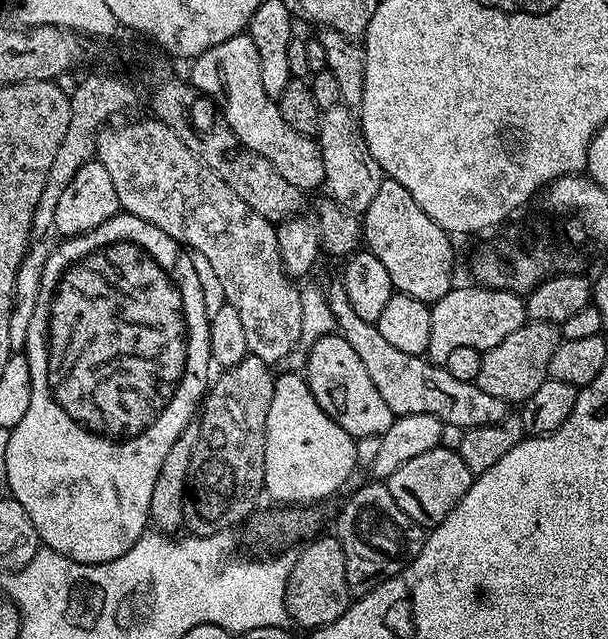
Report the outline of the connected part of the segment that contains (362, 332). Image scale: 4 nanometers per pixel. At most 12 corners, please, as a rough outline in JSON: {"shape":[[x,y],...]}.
{"shape":[[326,290],[340,337],[393,415],[463,428],[504,418],[505,402],[443,365],[398,352]]}

